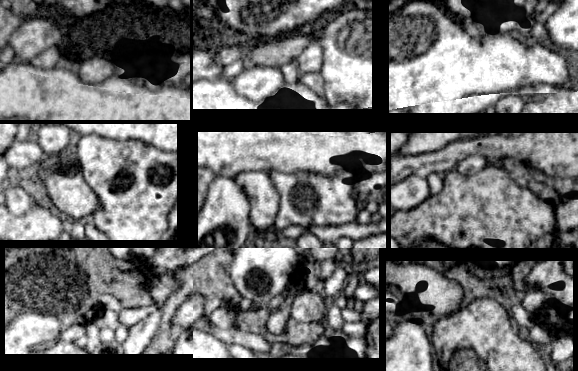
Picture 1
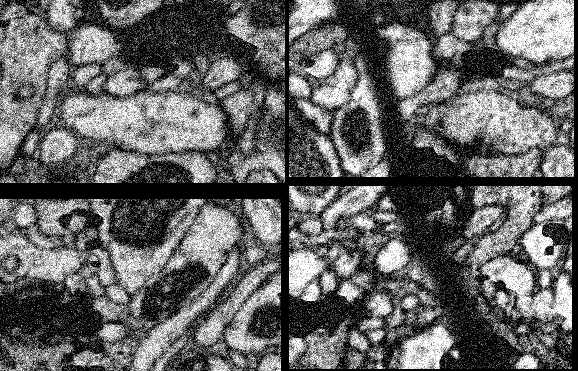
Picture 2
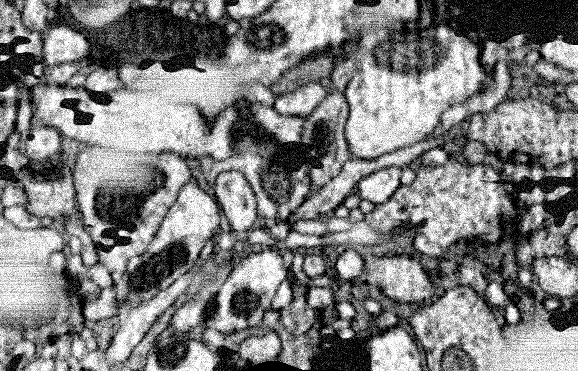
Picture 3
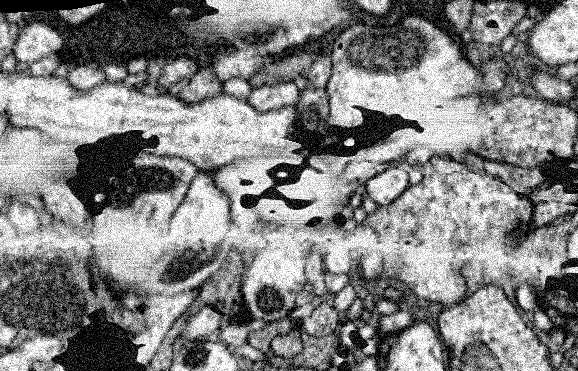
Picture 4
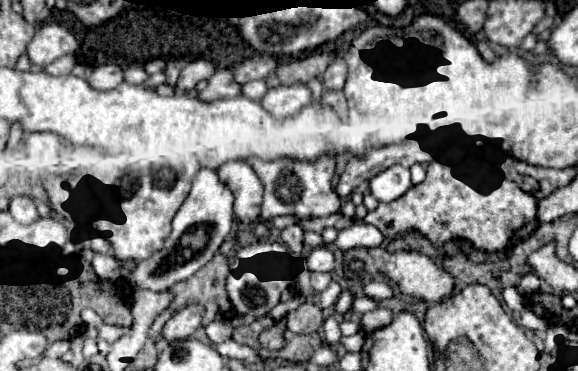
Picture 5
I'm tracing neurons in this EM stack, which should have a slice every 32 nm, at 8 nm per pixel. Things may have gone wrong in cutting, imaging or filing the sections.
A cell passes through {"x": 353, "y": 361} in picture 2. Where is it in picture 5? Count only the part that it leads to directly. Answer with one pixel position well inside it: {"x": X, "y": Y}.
{"x": 325, "y": 356}

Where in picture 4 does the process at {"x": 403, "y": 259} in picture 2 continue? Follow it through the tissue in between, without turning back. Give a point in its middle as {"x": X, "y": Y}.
{"x": 372, "y": 266}

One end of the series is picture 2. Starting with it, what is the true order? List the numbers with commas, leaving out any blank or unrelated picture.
2, 3, 4, 5, 1

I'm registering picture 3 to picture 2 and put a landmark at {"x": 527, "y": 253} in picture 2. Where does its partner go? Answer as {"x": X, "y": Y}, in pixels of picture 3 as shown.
{"x": 577, "y": 252}

